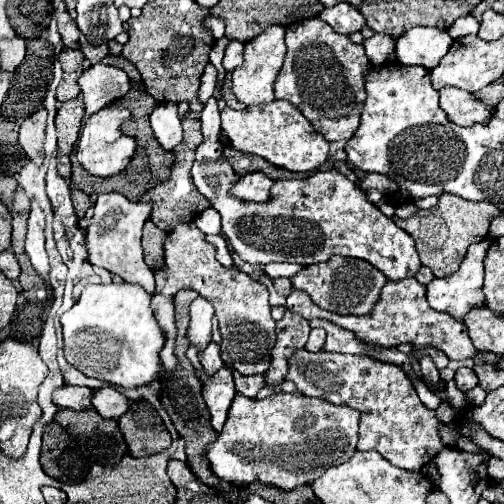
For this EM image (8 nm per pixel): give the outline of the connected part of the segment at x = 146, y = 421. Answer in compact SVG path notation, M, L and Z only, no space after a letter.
M146 400L130 402L130 410L118 420L118 426L134 458L146 458L170 448L170 432Z

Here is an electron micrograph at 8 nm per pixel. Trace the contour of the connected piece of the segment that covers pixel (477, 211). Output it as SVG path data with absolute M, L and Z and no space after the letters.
M442 194L436 208L418 210L408 220L394 218L394 222L414 238L420 262L428 266L436 278L444 278L458 270L470 244L480 242L488 236L488 226L496 216L500 216L500 208L490 202L470 202L454 194Z

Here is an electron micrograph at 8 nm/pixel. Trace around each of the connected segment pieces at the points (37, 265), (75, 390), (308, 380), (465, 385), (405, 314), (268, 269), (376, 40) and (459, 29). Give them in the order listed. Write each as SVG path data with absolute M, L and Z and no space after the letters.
M32 202L28 218L28 234L26 234L26 254L30 256L30 262L40 278L48 278L50 274L48 256L44 250L44 222L46 222L44 212L36 202Z
M62 386L52 396L58 408L70 408L70 410L92 408L92 398L94 398L94 390L82 386Z
M306 348L296 350L288 358L286 380L296 384L296 392L304 396L316 396L328 400L336 406L350 406L360 410L360 440L358 450L376 450L394 466L404 470L424 468L436 452L444 448L442 428L448 428L456 440L456 446L462 450L480 450L472 440L462 436L462 430L456 422L444 424L436 418L436 410L426 408L410 378L402 368L386 362L378 362L370 356L354 356L318 350L310 352Z
M458 368L454 380L456 380L456 386L458 386L462 392L466 392L466 390L470 390L470 388L474 388L474 386L478 384L478 376L476 376L474 370L470 370L470 368Z
M408 278L408 280L400 280L400 282L388 282L382 288L380 294L380 304L376 304L376 308L372 310L372 314L366 316L340 316L340 314L332 314L328 310L318 308L316 304L312 304L310 296L302 290L294 290L288 298L286 298L286 308L290 312L298 312L306 318L326 318L342 328L348 328L356 334L356 338L368 342L368 344L376 344L376 346L384 346L384 348L392 348L392 346L400 346L400 344L412 344L414 348L424 348L424 346L436 346L450 360L461 361L473 358L477 352L468 336L468 328L464 326L464 322L454 320L452 316L432 310L428 306L426 300L426 286L422 286L416 278Z
M266 264L264 266L264 272L270 276L270 278L294 278L298 272L300 272L302 266L298 264Z
M374 34L372 38L364 40L364 48L366 48L366 56L374 66L380 66L388 60L388 56L394 52L394 44L398 38L390 36L390 34Z
M464 16L464 18L458 18L456 24L452 24L452 28L448 28L447 32L454 40L457 40L466 36L466 34L476 34L478 26L480 26L478 20L474 20L472 16Z

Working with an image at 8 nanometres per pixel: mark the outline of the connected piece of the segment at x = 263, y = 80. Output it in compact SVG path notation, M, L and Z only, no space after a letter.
M274 24L274 26L268 26L256 38L246 42L244 64L232 72L232 92L244 106L264 104L264 102L274 100L274 80L278 76L278 70L280 70L284 54L286 54L284 34L286 34L286 28Z

